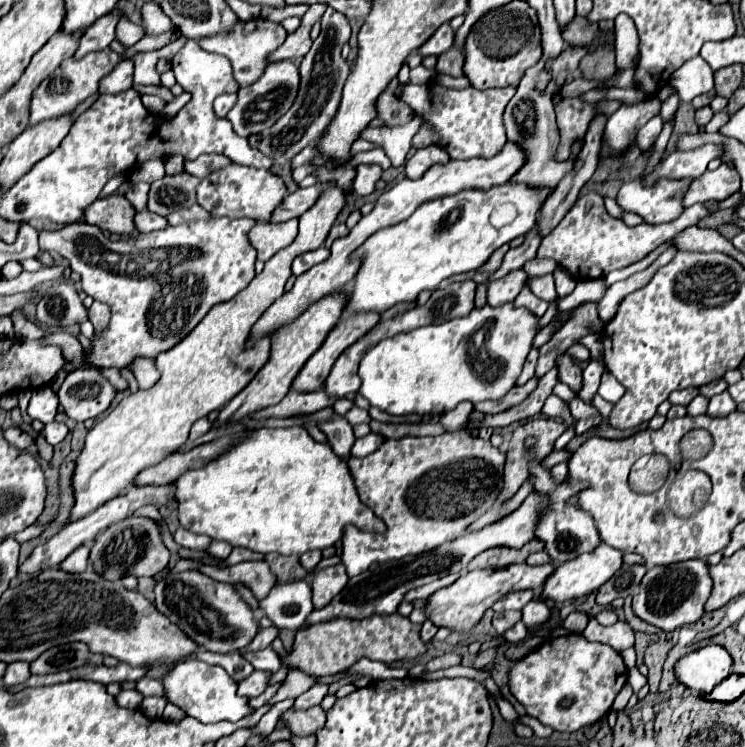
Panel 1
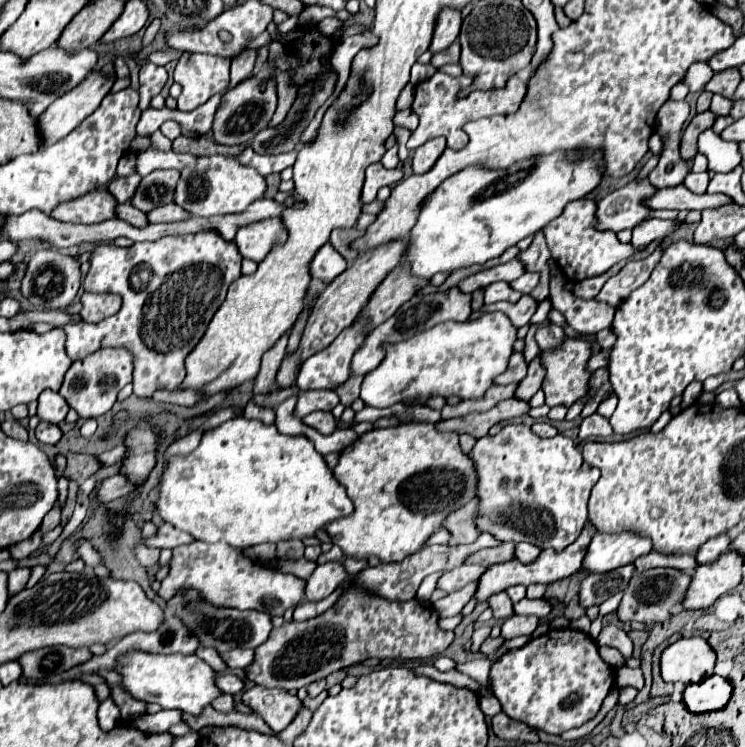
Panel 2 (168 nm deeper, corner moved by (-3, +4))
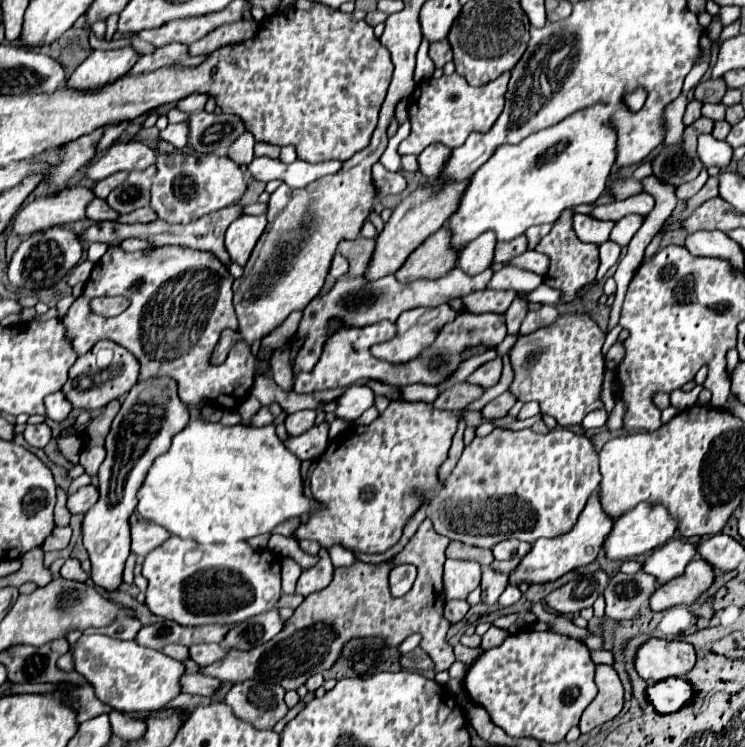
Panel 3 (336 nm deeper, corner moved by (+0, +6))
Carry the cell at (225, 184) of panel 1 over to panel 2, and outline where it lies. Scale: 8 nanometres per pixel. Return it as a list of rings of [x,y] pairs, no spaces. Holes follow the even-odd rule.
[[[206,156],[206,158],[198,158],[196,164],[180,172],[174,204],[190,212],[192,216],[210,218],[216,214],[234,214],[246,210],[246,206],[262,198],[264,190],[266,190],[266,182],[254,168],[240,164],[236,158]]]

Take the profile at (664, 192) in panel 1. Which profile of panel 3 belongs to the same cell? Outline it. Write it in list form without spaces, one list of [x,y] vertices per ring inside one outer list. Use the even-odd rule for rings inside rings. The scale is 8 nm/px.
[[[575,214],[575,218],[573,218],[573,228],[575,228],[581,242],[603,244],[609,238],[613,226],[615,226],[615,222],[597,220],[589,214]]]

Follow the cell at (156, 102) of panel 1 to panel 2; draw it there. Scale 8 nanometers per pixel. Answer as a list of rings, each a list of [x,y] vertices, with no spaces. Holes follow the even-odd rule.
[[[144,62],[144,66],[140,68],[139,72],[139,108],[141,111],[146,110],[148,108],[148,104],[150,104],[150,100],[156,96],[156,94],[160,94],[160,90],[162,90],[162,86],[166,84],[166,80],[168,80],[168,74],[166,74],[166,68],[162,68],[162,66],[156,66],[156,64],[152,64],[152,62]]]

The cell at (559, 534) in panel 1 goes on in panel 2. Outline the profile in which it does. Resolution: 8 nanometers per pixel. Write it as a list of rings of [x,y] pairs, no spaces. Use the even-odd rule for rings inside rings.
[[[508,424],[496,436],[487,434],[480,438],[470,452],[470,460],[474,460],[478,472],[478,506],[474,524],[480,534],[490,532],[498,542],[530,542],[538,548],[556,550],[564,550],[580,536],[588,522],[590,490],[598,482],[600,470],[586,464],[580,446],[568,436],[558,434],[554,438],[540,438],[524,424]]]

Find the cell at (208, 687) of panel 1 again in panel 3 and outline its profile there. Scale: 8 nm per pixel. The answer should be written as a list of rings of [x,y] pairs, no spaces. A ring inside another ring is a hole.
[[[103,634],[81,636],[77,646],[71,648],[75,670],[93,684],[101,702],[113,706],[119,712],[161,710],[181,694],[181,676],[185,674],[185,664],[159,650],[147,650],[133,640],[117,640]]]

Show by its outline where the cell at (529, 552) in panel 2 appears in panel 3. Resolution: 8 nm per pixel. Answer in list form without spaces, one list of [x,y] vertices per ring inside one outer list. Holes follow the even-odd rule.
[[[505,540],[493,548],[493,556],[495,556],[495,560],[511,560],[511,558],[523,558],[529,550],[531,550],[531,544],[527,544],[527,542]]]

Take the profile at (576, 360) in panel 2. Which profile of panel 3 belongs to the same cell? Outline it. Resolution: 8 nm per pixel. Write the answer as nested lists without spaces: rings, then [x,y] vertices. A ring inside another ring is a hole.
[[[583,314],[559,316],[555,324],[529,336],[519,336],[511,348],[515,380],[509,390],[521,402],[537,400],[541,404],[541,412],[553,416],[561,426],[581,424],[591,410],[603,406],[599,398],[605,368],[601,354],[603,342],[605,334],[601,328]]]

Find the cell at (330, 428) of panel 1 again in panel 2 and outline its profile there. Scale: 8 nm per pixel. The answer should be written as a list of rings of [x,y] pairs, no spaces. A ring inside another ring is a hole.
[[[312,412],[308,416],[302,418],[302,422],[314,430],[318,430],[320,434],[330,434],[336,430],[336,420],[330,412]]]

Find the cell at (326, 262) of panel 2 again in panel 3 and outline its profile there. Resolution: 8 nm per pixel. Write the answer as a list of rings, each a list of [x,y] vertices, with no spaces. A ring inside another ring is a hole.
[[[335,254],[331,268],[329,268],[329,280],[337,280],[339,276],[343,276],[347,272],[347,268],[349,268],[349,262],[341,254]]]

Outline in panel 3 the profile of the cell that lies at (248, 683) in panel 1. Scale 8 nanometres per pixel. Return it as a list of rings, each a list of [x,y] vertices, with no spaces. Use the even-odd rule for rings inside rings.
[[[185,674],[183,676],[183,692],[187,694],[201,694],[201,696],[213,696],[217,692],[221,682],[213,676],[205,674]]]

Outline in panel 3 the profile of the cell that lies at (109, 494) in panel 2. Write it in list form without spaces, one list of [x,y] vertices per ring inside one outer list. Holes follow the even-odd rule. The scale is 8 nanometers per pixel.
[[[89,484],[89,486],[77,490],[73,496],[67,498],[67,508],[69,508],[71,514],[87,512],[97,500],[99,500],[99,490],[97,490],[97,486]]]

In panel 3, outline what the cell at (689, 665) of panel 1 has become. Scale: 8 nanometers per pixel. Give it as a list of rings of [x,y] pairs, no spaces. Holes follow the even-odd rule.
[[[647,640],[635,658],[635,668],[641,678],[659,682],[667,678],[685,678],[695,666],[695,648],[689,642]]]

